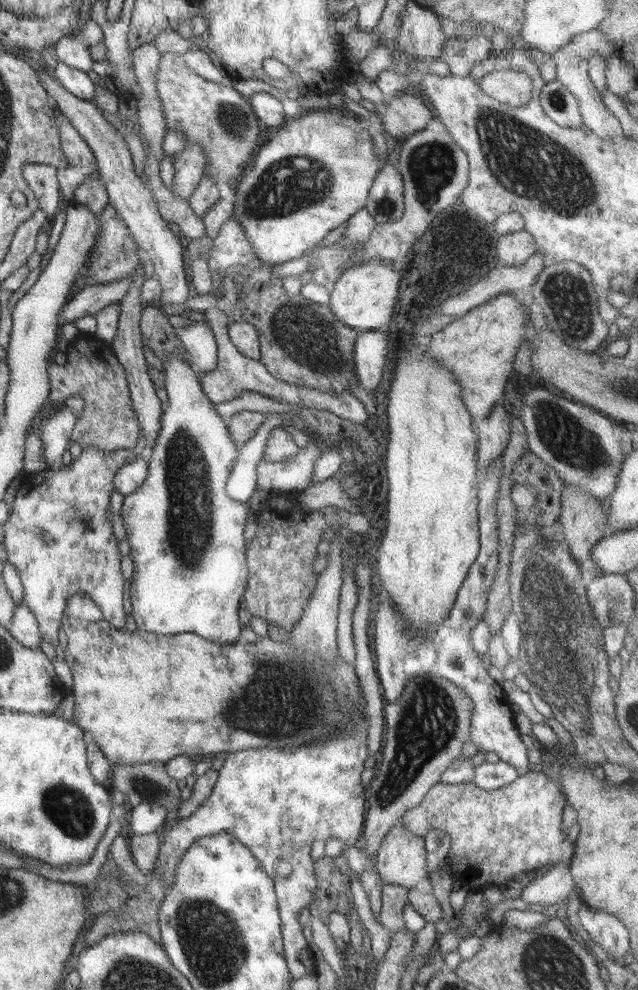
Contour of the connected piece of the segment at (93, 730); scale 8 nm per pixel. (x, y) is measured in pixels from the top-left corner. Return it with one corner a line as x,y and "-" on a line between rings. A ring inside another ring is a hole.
69,616
64,618
64,632
68,637
68,646
65,651
65,660
73,674
73,684
69,693
76,699
74,706
73,723
77,724
86,734
87,739
92,740
100,746
106,758
114,764
140,764
146,762
167,763
174,757
188,755
195,759
212,758
217,752
236,752
246,749
257,749
260,747
272,746
272,748
282,748
282,746
298,746
298,744
308,743
316,739
326,739
332,737
340,722
346,718
352,700
356,702
356,707
360,706
360,694
358,694
358,674
356,668
346,662
340,654
334,658
334,664
318,660
312,652
306,654
296,654
294,646
284,638
281,642
274,642
270,636
260,636
255,643
236,642
210,642
206,638
200,638
197,634
180,633
173,635
154,634
141,628
134,631
129,629
118,629
110,625
106,619
97,622
80,621

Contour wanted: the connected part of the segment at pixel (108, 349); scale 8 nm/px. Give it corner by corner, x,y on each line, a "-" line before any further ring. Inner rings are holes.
95,334
85,335
83,341
80,341
79,337
72,341
72,347
67,348
68,363
64,366
52,362
52,354
56,350
58,348
55,346
50,350
51,356
47,372
48,378
50,378
51,394
48,395
47,402
42,406
40,416
47,417
55,407
60,406
67,398
80,396
84,400
84,406
73,429
71,443
78,443
83,448
92,446
107,452
132,451
138,445
141,432
131,403
124,365
114,355
111,345
98,339
-
76,348
84,356
82,368
78,370
80,376
74,374
74,368
78,368
78,366
74,366

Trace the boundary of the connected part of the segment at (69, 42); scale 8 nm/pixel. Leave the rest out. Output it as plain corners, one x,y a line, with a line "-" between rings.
90,19
84,21
82,27
76,27
70,35
58,39
54,50
56,50
56,56
60,62
88,73
88,71
93,70
95,62
90,55
90,48
103,40
104,33
100,29
100,25

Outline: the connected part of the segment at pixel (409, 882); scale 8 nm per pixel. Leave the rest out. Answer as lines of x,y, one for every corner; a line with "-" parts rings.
399,825
392,827
382,839
377,854
380,878
394,886
412,888
429,878
425,837

